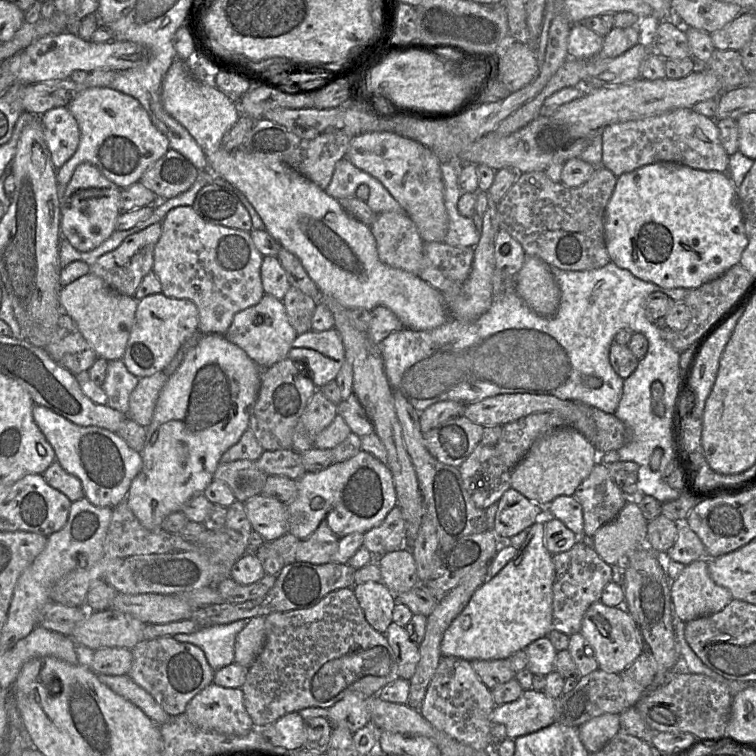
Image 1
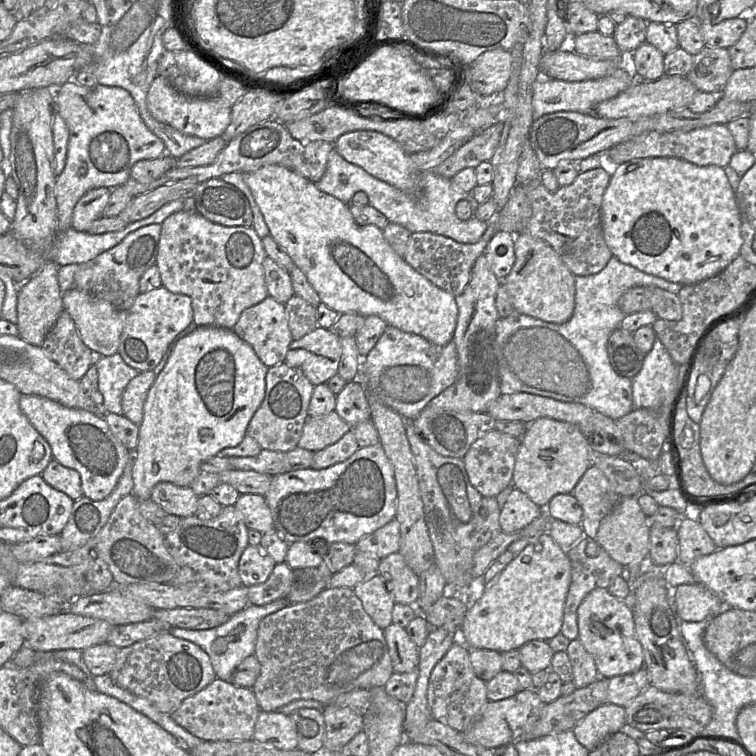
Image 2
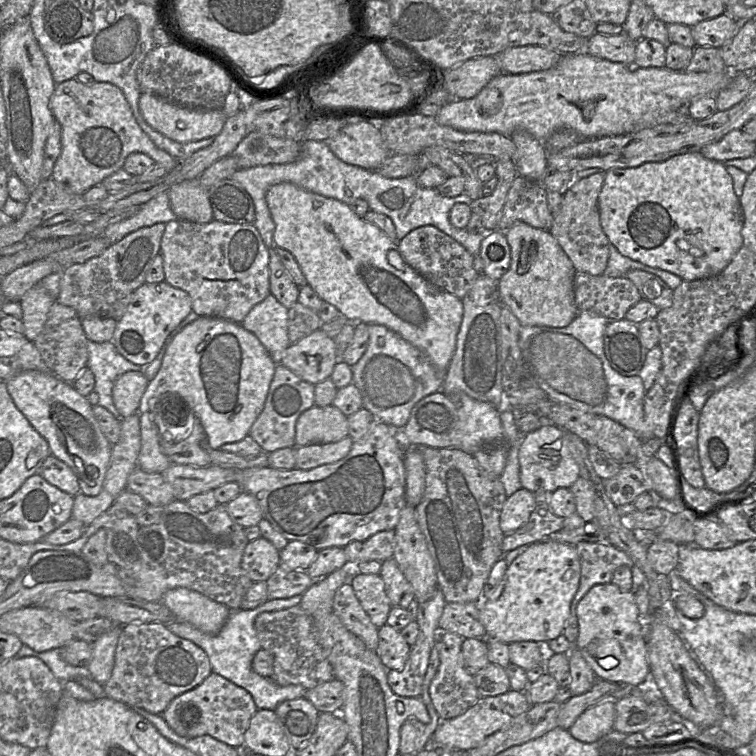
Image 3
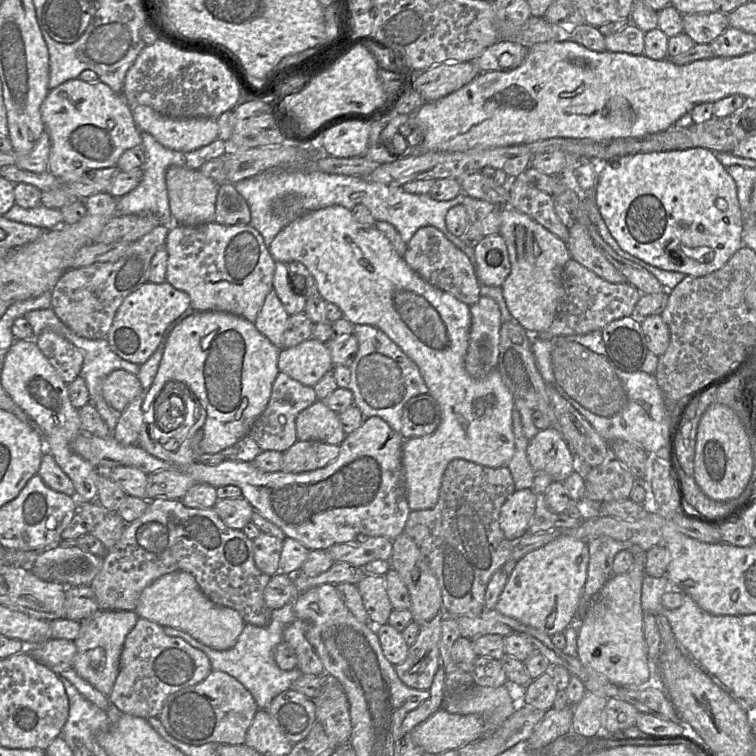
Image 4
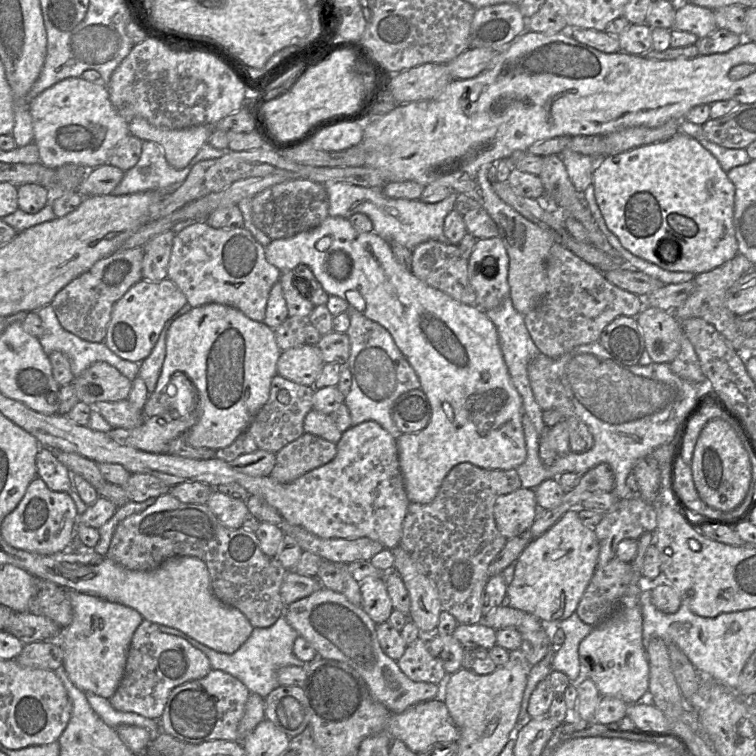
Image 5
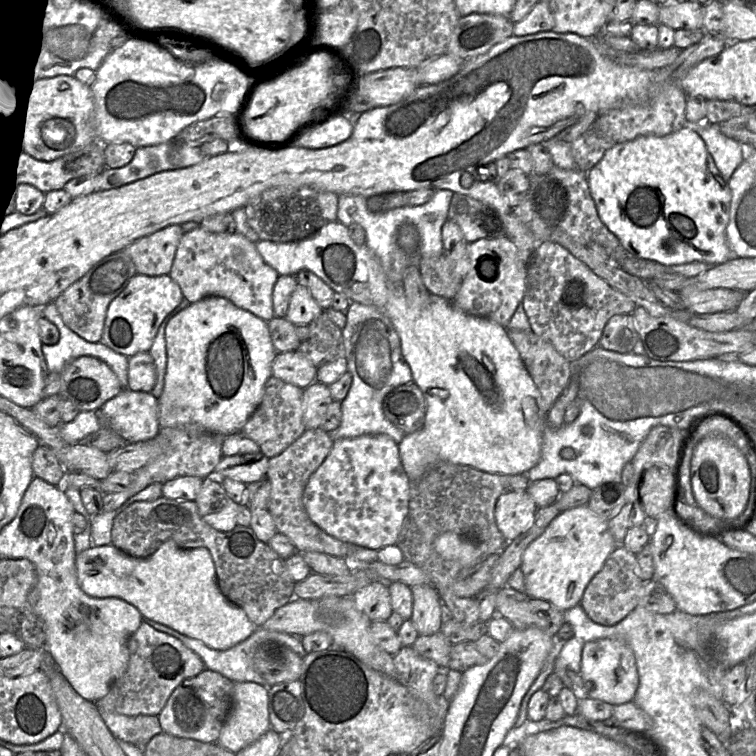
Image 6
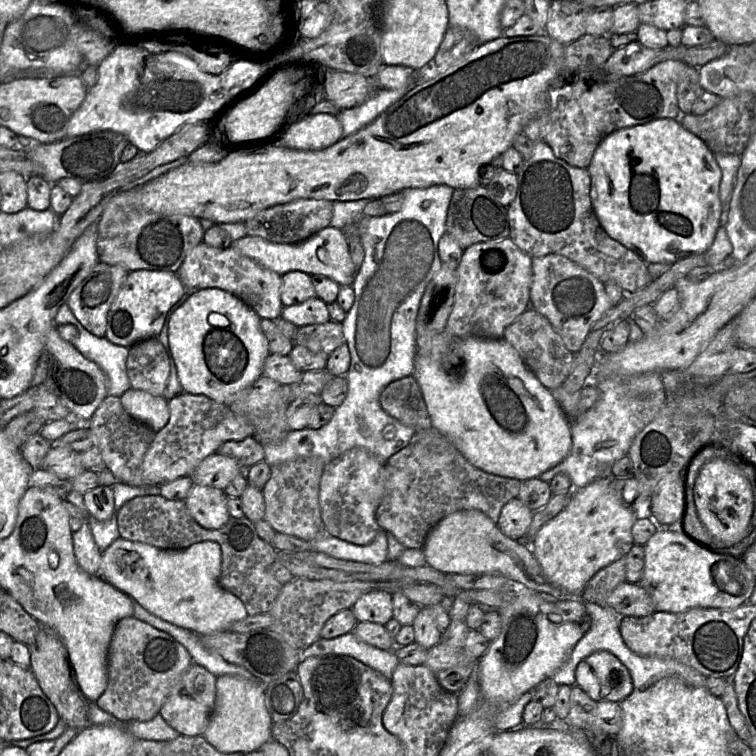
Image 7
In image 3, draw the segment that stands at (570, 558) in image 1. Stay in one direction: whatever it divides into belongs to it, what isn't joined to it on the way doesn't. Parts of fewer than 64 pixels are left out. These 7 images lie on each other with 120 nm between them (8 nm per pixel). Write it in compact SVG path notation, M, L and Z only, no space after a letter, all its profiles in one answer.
M581 541L575 545L578 552L581 575L578 590L571 602L570 616L563 630L567 640L575 646L578 636L577 605L595 585L610 583L614 571L620 566L632 568L631 558L610 543Z

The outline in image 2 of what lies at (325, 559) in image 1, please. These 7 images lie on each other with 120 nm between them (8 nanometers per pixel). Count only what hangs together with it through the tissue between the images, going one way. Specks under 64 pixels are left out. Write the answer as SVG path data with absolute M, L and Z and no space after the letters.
M323 539L289 544L286 563L293 569L317 568L329 550L330 544Z

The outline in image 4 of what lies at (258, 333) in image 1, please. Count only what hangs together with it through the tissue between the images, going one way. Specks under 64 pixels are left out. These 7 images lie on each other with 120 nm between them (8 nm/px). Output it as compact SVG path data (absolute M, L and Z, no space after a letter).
M272 289L259 311L255 327L277 348L283 348L283 334L290 315L286 312L277 293Z

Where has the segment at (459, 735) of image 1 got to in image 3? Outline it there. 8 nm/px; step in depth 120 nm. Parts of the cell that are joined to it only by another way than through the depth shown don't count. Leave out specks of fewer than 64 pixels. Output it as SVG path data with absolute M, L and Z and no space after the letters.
M439 632L440 663L436 675L429 686L429 694L441 720L448 720L463 714L480 698L474 677L463 665L462 644L464 639L456 633Z

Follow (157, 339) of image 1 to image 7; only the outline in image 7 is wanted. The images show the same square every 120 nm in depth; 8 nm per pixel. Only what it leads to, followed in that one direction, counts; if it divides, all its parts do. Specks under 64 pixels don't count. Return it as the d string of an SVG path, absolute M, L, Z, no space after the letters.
M130 271L107 315L105 338L111 343L131 347L139 341L157 337L169 309L186 293L186 287L175 272Z

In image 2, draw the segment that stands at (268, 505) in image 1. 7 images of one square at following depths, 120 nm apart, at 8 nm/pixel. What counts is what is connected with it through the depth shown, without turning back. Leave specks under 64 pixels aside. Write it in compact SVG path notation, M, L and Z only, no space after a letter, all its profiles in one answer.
M240 494L234 506L242 514L248 529L261 534L274 530L274 521L265 497L257 494Z

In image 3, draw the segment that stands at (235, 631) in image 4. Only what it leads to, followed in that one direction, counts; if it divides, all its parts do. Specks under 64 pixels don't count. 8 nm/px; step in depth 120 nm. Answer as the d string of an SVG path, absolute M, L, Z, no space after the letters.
M184 587L167 591L161 602L179 622L188 623L200 631L215 635L223 628L231 613L226 605Z

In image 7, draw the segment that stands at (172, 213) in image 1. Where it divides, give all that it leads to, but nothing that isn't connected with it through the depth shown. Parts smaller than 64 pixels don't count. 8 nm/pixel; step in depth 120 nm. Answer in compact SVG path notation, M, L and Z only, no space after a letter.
M201 242L187 253L176 274L183 285L189 289L219 288L240 298L261 319L281 318L282 276L262 267L232 247L218 249Z

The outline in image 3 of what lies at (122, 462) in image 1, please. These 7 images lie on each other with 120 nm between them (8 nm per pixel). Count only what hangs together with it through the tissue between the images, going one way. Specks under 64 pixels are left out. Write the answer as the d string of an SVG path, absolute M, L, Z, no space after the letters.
M28 370L4 381L17 408L48 442L51 454L75 473L80 492L86 496L98 495L110 464L112 444L101 431L87 397L51 372Z

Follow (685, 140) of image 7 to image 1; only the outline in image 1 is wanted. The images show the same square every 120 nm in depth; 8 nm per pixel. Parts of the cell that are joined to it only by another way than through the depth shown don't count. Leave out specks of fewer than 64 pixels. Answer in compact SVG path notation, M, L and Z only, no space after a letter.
M655 162L639 167L631 172L623 173L617 177L613 194L605 210L604 233L606 249L613 263L620 268L628 269L637 278L655 283L663 288L682 287L695 289L718 278L729 268L740 262L741 255L748 245L748 237L745 231L743 214L738 199L737 188L734 185L734 179L733 181L729 180L723 172L695 169L674 162Z

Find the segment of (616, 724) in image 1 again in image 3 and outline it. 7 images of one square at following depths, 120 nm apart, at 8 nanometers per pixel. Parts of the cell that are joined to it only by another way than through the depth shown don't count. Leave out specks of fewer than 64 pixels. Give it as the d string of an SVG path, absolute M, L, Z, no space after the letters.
M599 701L586 709L569 728L577 740L592 743L600 740L613 730L616 701Z

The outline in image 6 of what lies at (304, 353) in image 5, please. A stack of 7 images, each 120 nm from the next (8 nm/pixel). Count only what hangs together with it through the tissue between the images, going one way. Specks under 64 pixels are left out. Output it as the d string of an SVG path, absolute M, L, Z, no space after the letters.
M299 351L278 353L272 364L272 376L305 389L317 379L318 368Z

